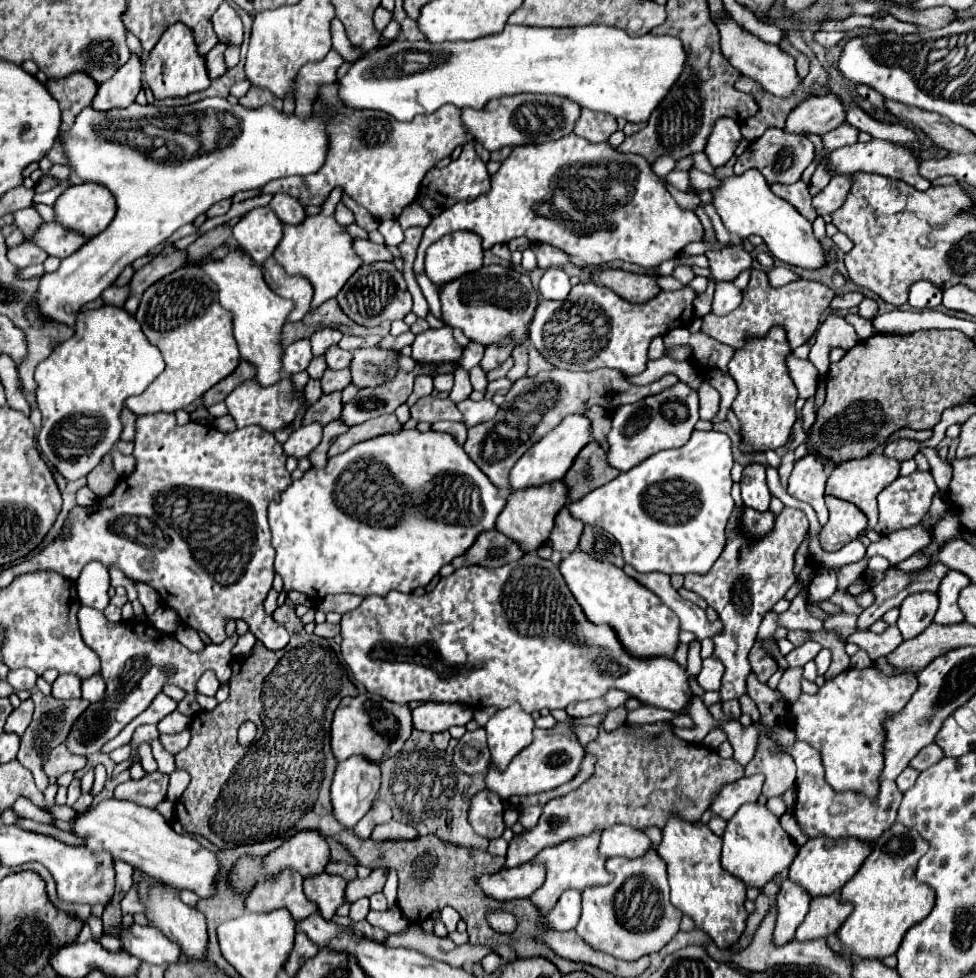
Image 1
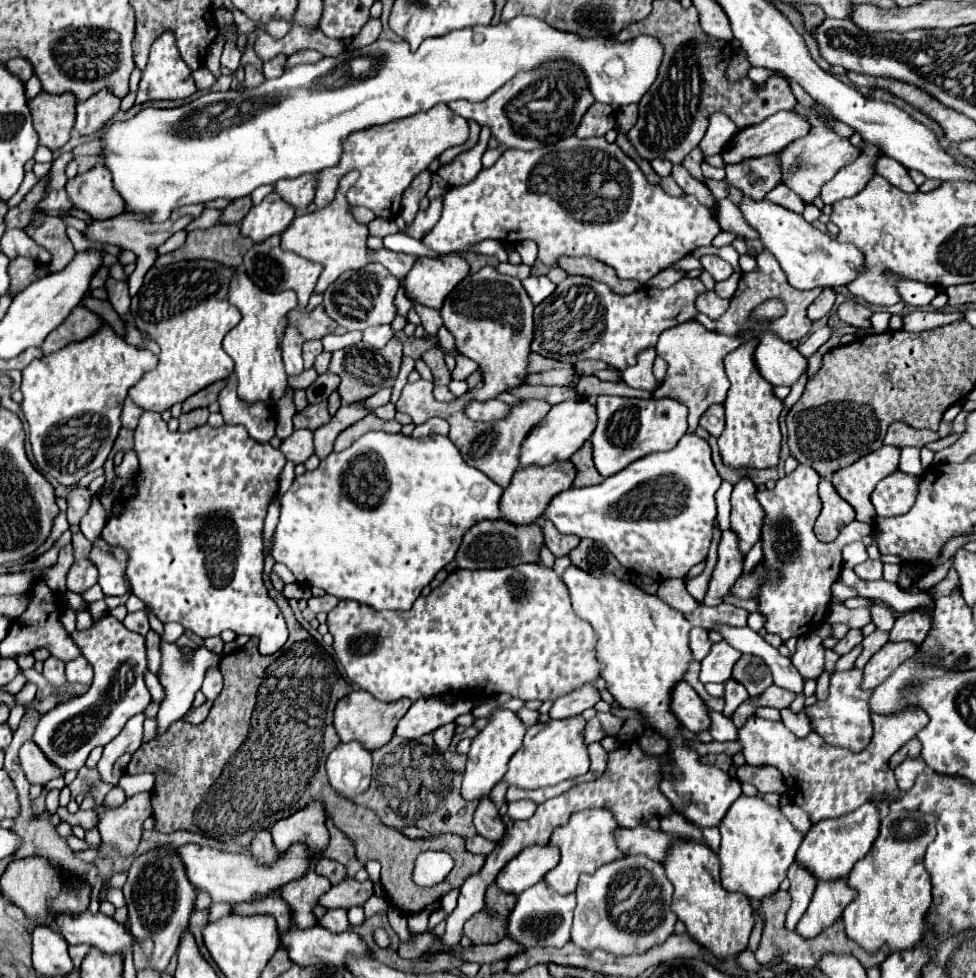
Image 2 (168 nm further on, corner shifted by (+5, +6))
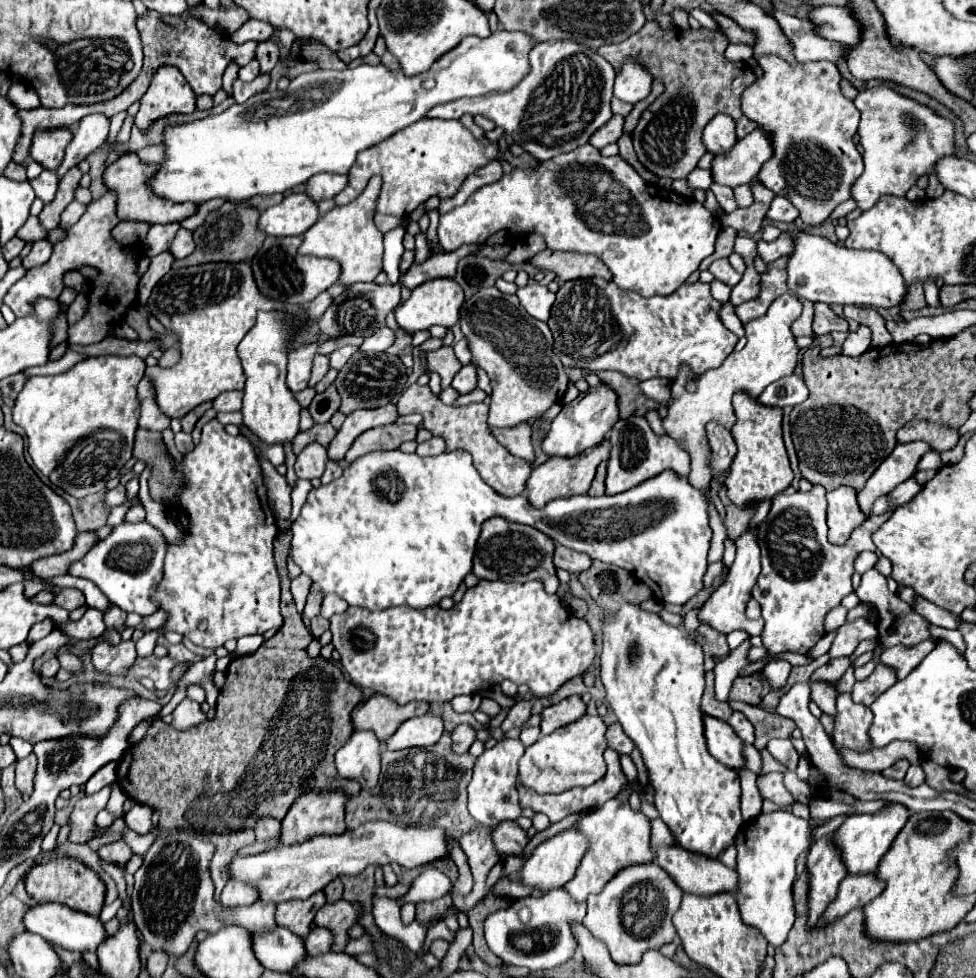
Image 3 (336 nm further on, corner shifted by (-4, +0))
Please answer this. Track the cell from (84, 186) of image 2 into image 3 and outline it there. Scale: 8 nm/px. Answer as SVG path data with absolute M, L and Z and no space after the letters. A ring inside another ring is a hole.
M128 154L120 156L116 162L112 162L104 172L104 184L108 190L116 192L116 212L120 220L134 220L134 222L148 222L148 224L166 224L166 222L182 222L184 218L192 216L196 212L196 204L176 204L164 198L158 198L150 192L146 186L146 180L154 172L154 164L142 164L138 156Z

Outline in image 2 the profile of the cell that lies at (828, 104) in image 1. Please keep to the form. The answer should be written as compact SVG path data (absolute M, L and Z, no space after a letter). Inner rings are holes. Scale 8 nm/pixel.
M781 110L765 118L761 124L739 130L729 142L729 146L723 150L721 158L727 166L739 164L747 158L775 154L783 150L783 146L793 142L793 138L801 138L805 130L809 130L809 124L805 124L803 118L797 118L793 110Z

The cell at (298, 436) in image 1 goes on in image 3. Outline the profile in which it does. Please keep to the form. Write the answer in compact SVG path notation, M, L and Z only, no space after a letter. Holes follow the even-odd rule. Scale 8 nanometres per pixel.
M312 442L296 458L296 464L294 464L296 476L298 478L306 478L306 480L320 478L324 468L326 468L326 462L328 462L326 448L316 444L316 442Z

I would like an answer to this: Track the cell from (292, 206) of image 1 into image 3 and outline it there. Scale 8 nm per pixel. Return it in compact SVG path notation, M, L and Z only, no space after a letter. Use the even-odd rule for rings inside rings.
M322 172L318 176L312 176L308 182L306 182L306 194L314 200L314 202L320 202L320 200L330 200L334 198L348 182L348 176L340 176L340 174L328 174L328 172Z

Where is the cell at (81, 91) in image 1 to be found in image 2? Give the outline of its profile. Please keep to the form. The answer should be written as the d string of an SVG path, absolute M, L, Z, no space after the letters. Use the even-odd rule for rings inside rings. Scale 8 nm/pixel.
M43 92L29 102L39 146L55 152L67 144L75 118L75 104L77 100L71 94L53 96Z

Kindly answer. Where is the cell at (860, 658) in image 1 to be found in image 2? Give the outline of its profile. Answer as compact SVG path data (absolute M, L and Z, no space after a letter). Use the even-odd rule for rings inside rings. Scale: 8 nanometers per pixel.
M859 644L849 653L839 657L835 669L839 671L849 670L854 667L855 660L862 652L862 646Z

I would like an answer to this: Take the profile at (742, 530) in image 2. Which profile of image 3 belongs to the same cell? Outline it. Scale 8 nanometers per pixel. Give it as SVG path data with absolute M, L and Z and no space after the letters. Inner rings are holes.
M750 526L742 536L738 536L736 540L736 560L730 568L730 574L726 578L726 582L714 592L714 596L710 596L710 600L704 604L702 612L700 612L700 620L708 622L712 628L716 628L722 634L730 634L734 630L746 630L752 636L760 636L762 634L762 620L748 620L745 615L745 609L751 598L751 592L756 584L756 578L760 574L760 548L758 548L758 528Z

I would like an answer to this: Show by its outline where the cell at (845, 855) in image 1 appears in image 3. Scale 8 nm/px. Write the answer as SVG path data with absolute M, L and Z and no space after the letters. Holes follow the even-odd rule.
M900 804L886 806L874 814L852 814L848 820L830 836L830 842L838 848L842 864L846 866L848 874L872 874L880 862L880 858L890 848L896 834L906 824L906 818L910 816L910 810L906 810Z

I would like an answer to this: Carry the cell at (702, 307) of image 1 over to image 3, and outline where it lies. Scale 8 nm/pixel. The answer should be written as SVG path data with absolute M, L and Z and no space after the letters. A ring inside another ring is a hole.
M728 302L726 304L722 304L722 308L720 308L720 312L718 312L718 318L722 320L722 324L730 330L730 332L734 332L736 336L744 336L744 328L742 328L742 322L736 318L736 314L734 314L734 306L730 306Z

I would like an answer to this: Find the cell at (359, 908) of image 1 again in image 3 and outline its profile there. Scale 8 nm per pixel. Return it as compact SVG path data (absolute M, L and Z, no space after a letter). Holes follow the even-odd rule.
M314 926L312 932L304 938L308 956L320 956L322 952L330 952L334 944L334 934L328 932L328 928L318 928Z

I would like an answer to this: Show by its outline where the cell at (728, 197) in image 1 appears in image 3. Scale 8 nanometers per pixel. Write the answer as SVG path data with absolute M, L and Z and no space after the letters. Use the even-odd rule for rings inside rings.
M800 228L788 230L794 250L788 256L788 288L792 294L826 304L856 304L874 308L892 308L902 304L906 296L906 284L898 268L874 250L854 250L842 244L834 244L824 236L806 234Z

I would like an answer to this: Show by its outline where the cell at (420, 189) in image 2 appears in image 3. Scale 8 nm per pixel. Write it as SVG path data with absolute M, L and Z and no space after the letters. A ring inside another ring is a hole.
M418 232L416 234L416 260L414 262L424 262L430 256L428 246L426 246L426 234Z

